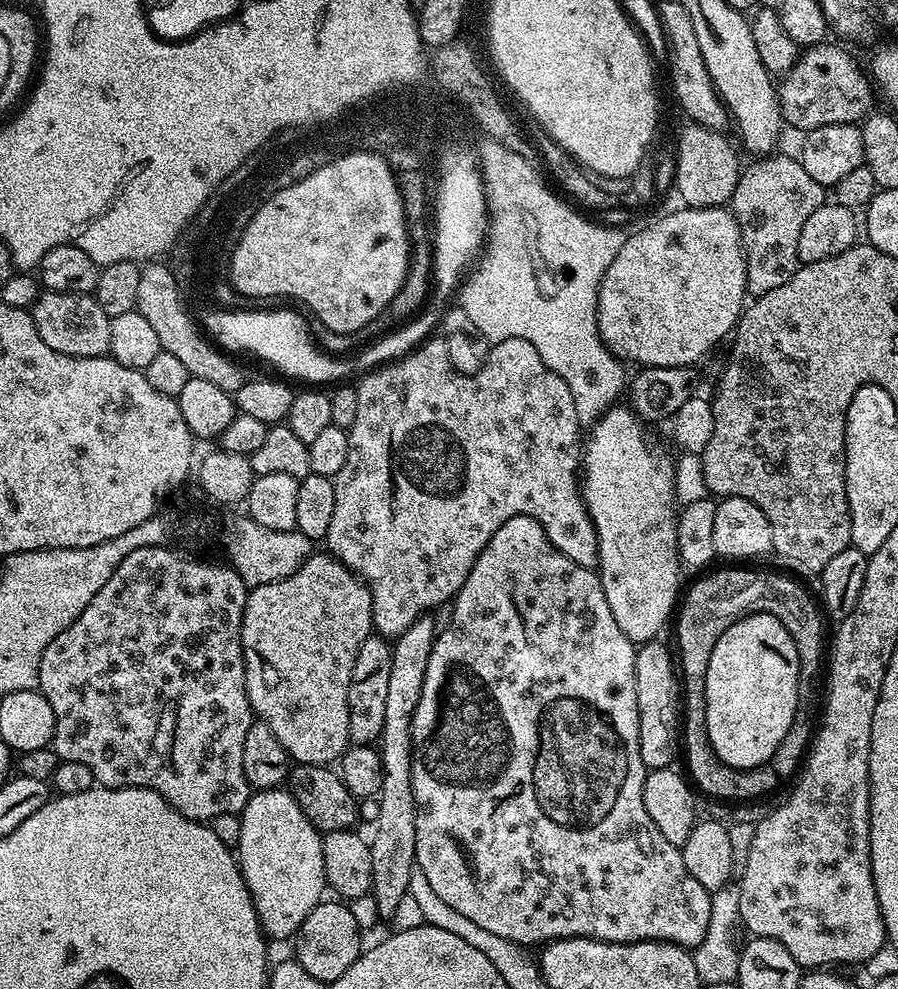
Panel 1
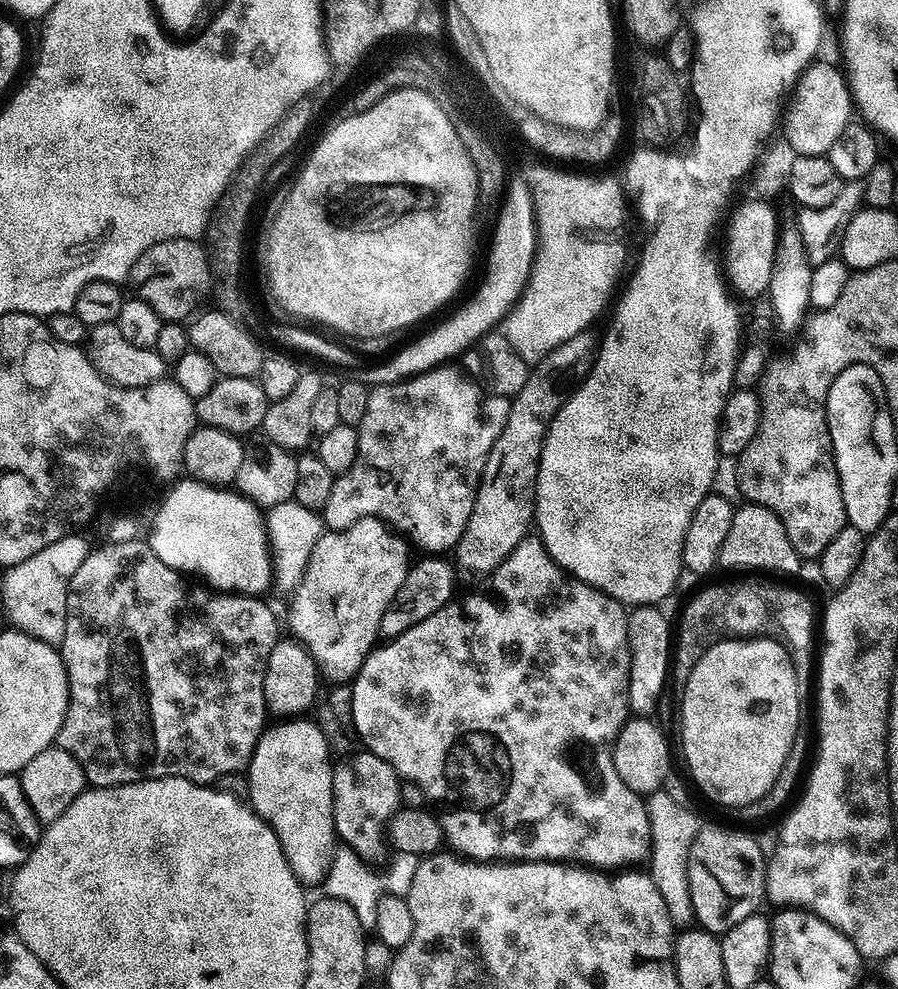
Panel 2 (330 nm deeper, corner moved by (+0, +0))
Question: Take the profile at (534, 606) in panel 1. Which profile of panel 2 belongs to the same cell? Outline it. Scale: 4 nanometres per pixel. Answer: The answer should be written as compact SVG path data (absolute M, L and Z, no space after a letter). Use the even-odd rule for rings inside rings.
M529 534L525 536L522 542L518 542L518 546L506 558L506 562L502 562L502 566L498 566L490 577L492 583L492 596L468 596L461 604L457 602L449 602L446 606L442 606L430 618L424 618L422 622L418 622L418 626L410 626L410 630L406 630L402 634L391 637L387 642L381 643L379 646L373 647L368 657L362 662L360 671L356 673L351 681L353 700L351 705L350 723L356 727L356 732L360 735L360 740L367 751L373 752L378 758L382 758L382 762L386 762L396 771L396 775L417 783L425 792L427 799L433 804L436 803L440 807L439 822L444 830L446 844L453 853L459 854L465 858L483 860L485 862L515 862L517 860L555 860L557 862L575 862L581 866L591 866L597 870L620 870L625 866L636 866L640 859L642 861L649 855L650 834L649 822L647 820L647 806L642 799L641 793L630 790L630 786L626 786L626 782L622 782L622 778L618 778L618 770L614 766L614 758L612 757L612 745L616 743L616 736L620 732L620 728L624 725L624 721L629 719L630 709L628 706L628 679L630 678L630 650L628 649L628 612L625 605L621 604L612 596L608 596L604 592L599 592L596 588L584 584L577 580L576 577L568 575L564 569L559 568L552 561L550 554L544 549L544 543L540 541L539 535Z

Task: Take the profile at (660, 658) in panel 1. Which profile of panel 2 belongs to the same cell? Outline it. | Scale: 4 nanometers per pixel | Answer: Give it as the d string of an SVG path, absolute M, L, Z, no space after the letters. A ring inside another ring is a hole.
M636 606L628 612L628 649L630 650L630 678L628 679L628 706L637 717L653 715L656 703L664 692L664 683L670 680L670 653L674 647L674 632L668 620L656 606Z

